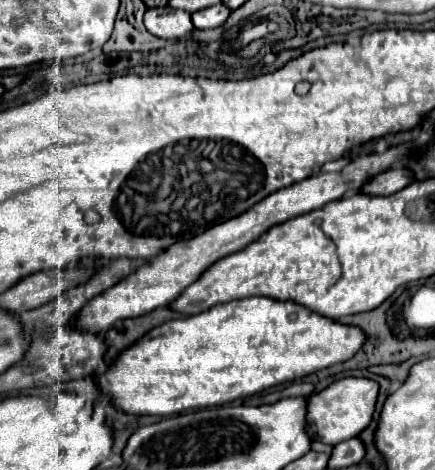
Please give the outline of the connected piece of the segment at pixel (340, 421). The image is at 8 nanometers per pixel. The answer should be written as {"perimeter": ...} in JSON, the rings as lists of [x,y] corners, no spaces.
{"perimeter":[[[342,378],[318,394],[306,398],[306,431],[311,441],[338,444],[358,436],[372,420],[378,384],[368,378]]]}

